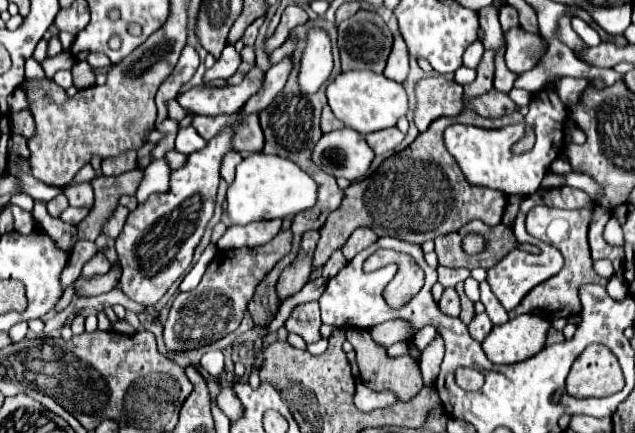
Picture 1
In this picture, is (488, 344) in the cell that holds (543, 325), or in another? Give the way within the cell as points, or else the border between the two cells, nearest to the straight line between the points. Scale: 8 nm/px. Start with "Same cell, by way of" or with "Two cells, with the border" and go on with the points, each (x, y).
Same cell, by way of (516, 337)

